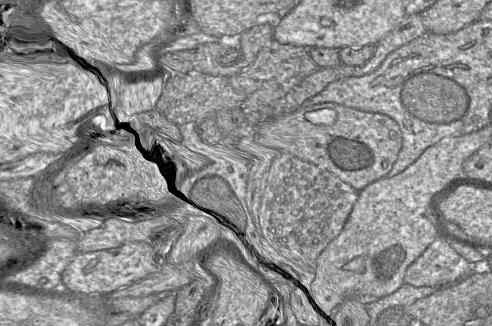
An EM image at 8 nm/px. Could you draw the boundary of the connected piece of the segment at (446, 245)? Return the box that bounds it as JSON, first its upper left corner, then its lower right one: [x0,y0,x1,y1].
[404,236,476,287]

